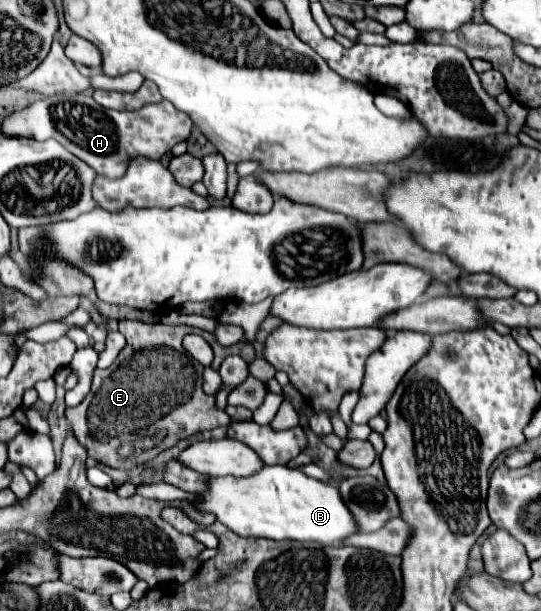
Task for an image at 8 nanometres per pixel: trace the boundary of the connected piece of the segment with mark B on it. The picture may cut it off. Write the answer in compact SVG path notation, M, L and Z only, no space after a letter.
M264 466L252 478L210 478L208 492L200 496L204 502L196 506L216 514L220 522L240 536L340 546L346 538L360 532L354 514L336 486L304 476L300 470L288 466Z

